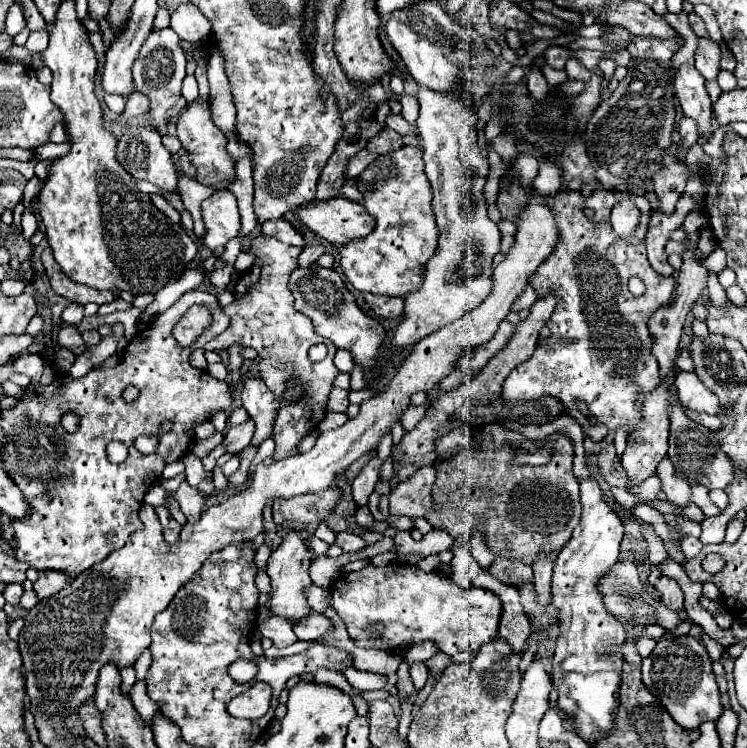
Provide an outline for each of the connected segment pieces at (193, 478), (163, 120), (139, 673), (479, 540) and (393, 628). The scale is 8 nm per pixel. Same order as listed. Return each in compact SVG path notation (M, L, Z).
M188 451L184 457L182 457L182 461L184 461L184 465L186 465L186 481L192 485L192 487L196 487L202 479L212 479L212 473L208 473L208 475L204 475L204 467L202 467L202 461L192 453L192 451Z
M162 29L158 33L152 33L142 49L138 59L134 61L134 85L136 91L146 95L150 99L150 111L148 111L148 125L156 127L156 131L164 137L166 125L180 115L180 111L186 107L186 101L180 93L182 79L186 77L186 57L184 49L178 45L180 37L172 29Z
M146 649L142 653L142 657L136 661L134 665L134 671L136 671L136 681L142 681L146 677L146 671L148 671L148 665L150 665L150 651Z
M474 535L472 537L472 543L470 543L470 549L472 549L472 555L478 562L482 569L488 570L494 559L498 557L495 553L492 553L486 543L484 543L484 537L482 535Z
M390 563L386 567L368 565L360 571L342 575L332 587L332 607L340 615L340 619L346 623L348 635L352 641L356 641L358 647L366 647L366 641L370 639L368 625L380 621L384 623L382 641L380 643L368 641L370 649L382 649L392 653L394 649L404 649L406 643L416 645L422 641L432 641L438 647L438 651L446 653L452 659L452 663L466 663L474 659L482 643L496 639L498 623L502 615L502 603L492 591L476 589L476 587L462 589L450 577L442 577L436 571L426 573L418 565L408 565L408 563Z

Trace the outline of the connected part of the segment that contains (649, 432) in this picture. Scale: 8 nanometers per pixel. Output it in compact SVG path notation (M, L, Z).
M674 375L668 377L666 381L662 381L658 389L650 391L650 395L645 396L642 423L638 423L638 427L628 435L628 445L626 445L626 451L622 453L622 467L634 485L644 483L650 475L654 475L658 461L662 461L666 457L668 433L670 433L670 421L668 421L668 405L670 405L668 399L670 399L670 395L666 393L666 387L672 383L674 383Z

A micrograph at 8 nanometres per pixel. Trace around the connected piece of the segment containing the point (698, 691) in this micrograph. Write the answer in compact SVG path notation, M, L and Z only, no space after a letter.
M690 635L662 637L652 655L642 661L642 681L670 717L684 729L698 729L706 721L718 721L724 711L706 647Z

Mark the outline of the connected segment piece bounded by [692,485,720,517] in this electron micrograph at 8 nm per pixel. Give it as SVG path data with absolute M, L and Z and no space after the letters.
M694 485L694 487L692 487L692 501L704 511L706 517L714 517L714 515L720 513L720 509L710 501L708 489L706 489L704 485Z

